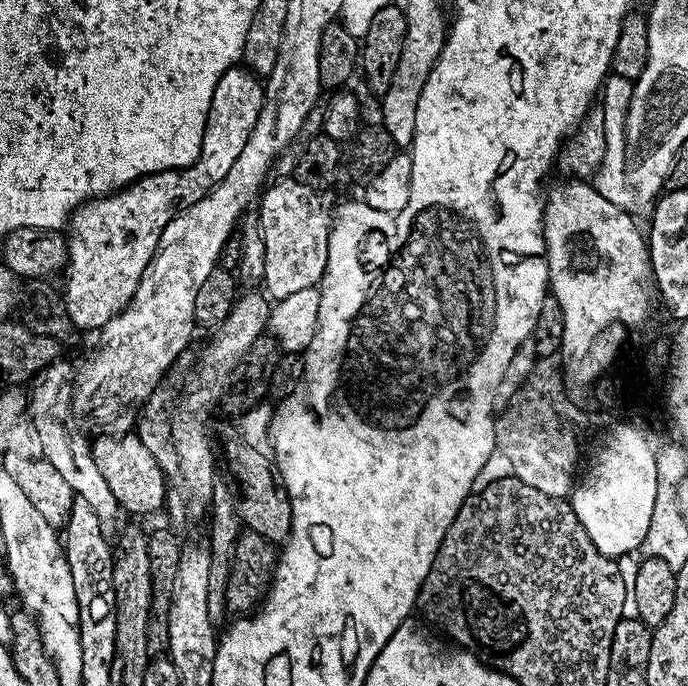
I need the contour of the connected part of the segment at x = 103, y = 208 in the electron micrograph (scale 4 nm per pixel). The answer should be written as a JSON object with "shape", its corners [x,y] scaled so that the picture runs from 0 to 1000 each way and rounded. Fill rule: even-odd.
{"shape":[[[353,96],[330,99],[317,125],[311,125],[311,143],[302,162],[294,213],[288,230],[279,241],[273,245],[254,245],[240,251],[227,251],[221,257],[209,257],[176,278],[161,281],[150,290],[141,289],[118,297],[105,310],[102,331],[96,338],[99,353],[96,404],[99,402],[99,410],[90,414],[90,430],[102,464],[109,469],[112,480],[150,480],[151,474],[158,472],[190,440],[192,430],[201,423],[201,411],[233,356],[235,335],[241,335],[241,329],[260,309],[282,300],[282,294],[292,292],[313,268],[323,265],[323,259],[328,259],[334,242],[340,242],[346,224],[352,224],[352,213],[358,213],[358,201],[363,201],[363,190],[369,190],[369,178],[375,178],[375,166],[381,160],[382,147],[384,124],[379,112]]]}

